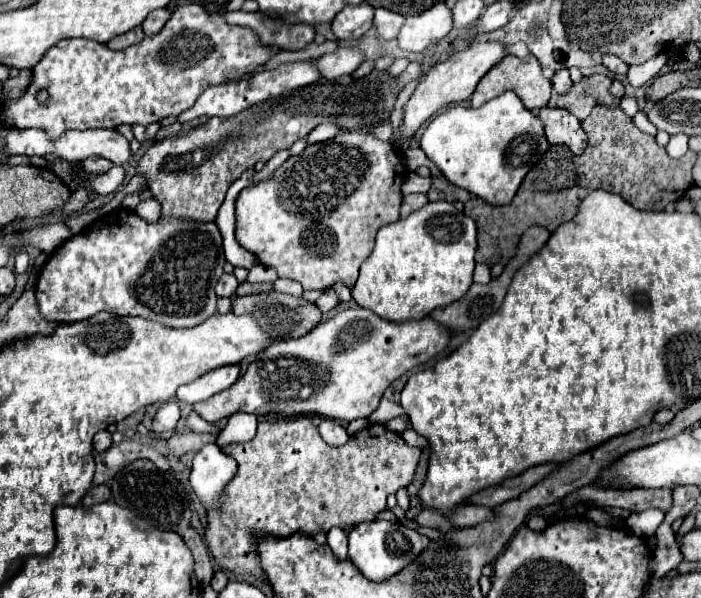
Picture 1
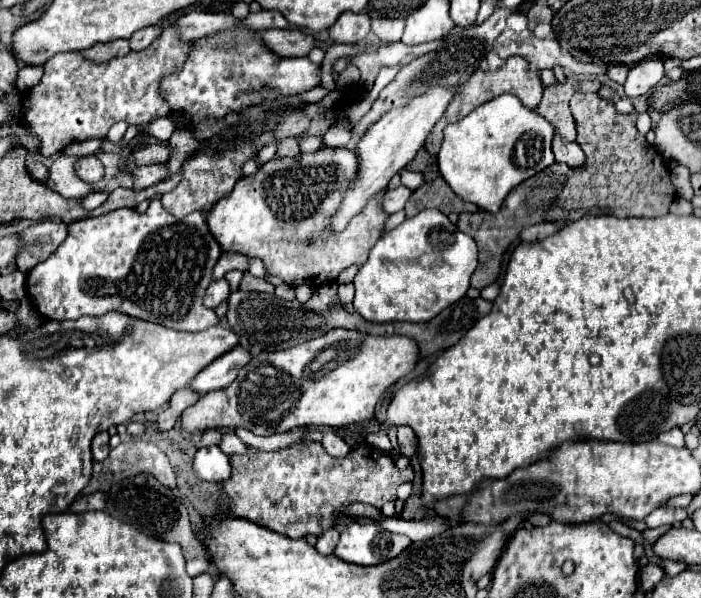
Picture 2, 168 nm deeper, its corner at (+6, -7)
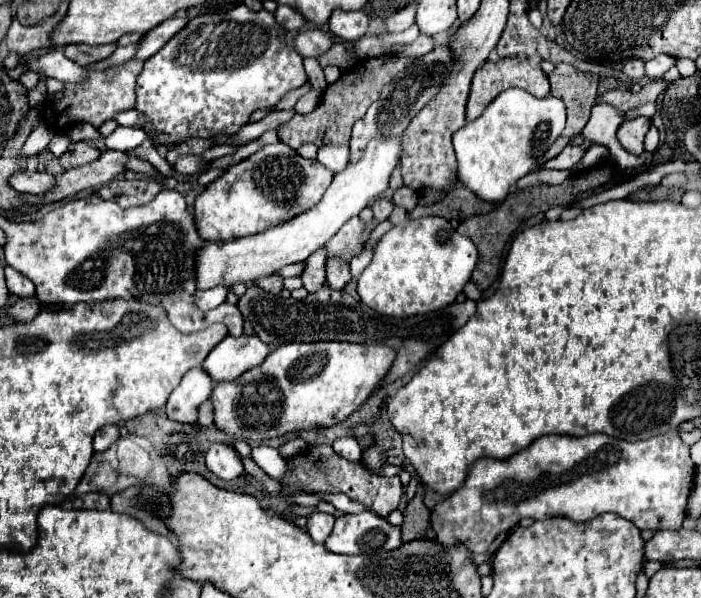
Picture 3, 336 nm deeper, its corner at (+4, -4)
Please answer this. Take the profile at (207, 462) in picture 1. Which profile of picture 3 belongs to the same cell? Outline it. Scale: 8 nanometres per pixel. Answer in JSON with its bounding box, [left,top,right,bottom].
[205,443,243,481]

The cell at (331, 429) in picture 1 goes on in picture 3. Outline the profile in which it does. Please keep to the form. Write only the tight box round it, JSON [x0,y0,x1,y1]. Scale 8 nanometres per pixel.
[333,437,363,461]

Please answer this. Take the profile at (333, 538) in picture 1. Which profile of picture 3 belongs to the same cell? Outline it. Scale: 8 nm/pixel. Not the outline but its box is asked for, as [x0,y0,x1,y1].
[307,513,335,543]

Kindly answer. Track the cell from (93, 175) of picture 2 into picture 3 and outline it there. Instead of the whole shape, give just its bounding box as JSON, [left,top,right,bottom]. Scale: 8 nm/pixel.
[61,141,101,169]

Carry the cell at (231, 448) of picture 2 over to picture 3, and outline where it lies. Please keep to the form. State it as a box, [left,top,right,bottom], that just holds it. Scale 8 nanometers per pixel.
[251,445,285,479]

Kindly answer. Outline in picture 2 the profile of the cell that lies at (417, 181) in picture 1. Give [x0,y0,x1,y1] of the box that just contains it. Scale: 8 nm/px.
[381,186,411,214]

